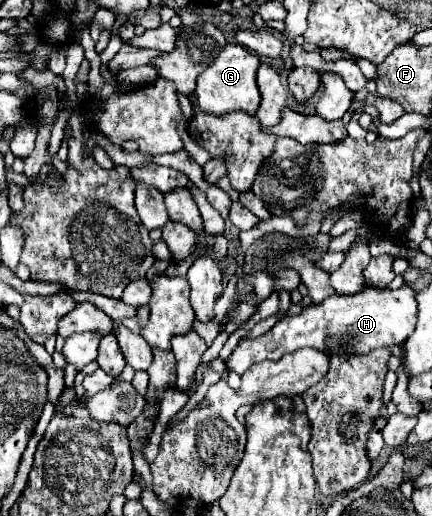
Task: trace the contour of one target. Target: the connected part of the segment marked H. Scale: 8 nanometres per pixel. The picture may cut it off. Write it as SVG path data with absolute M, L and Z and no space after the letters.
M404 284L398 290L364 288L360 294L328 296L322 304L304 306L298 316L286 316L276 322L272 330L258 338L248 338L236 346L226 360L228 368L242 374L252 364L262 360L280 360L288 352L300 348L316 348L328 356L332 354L366 354L380 346L402 346L416 326L416 290Z

